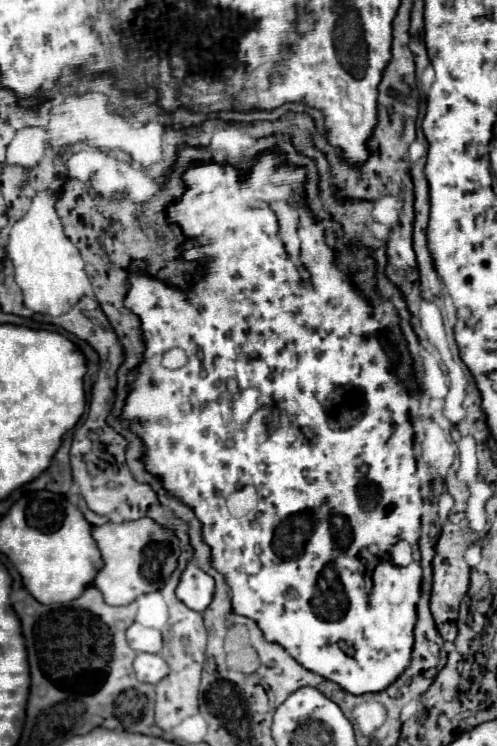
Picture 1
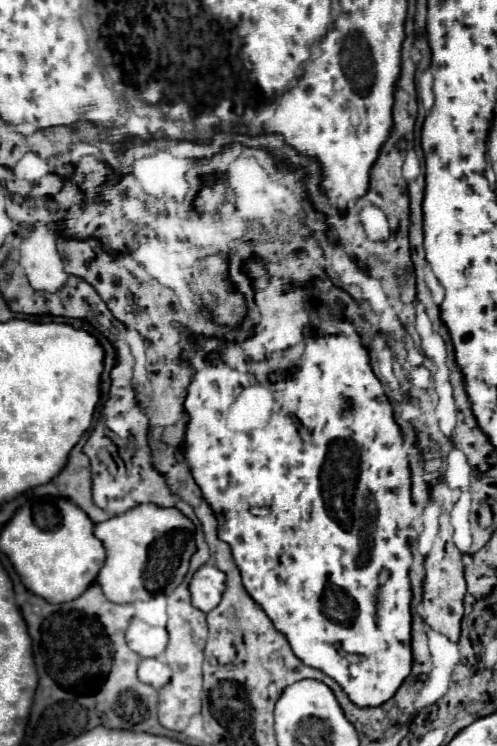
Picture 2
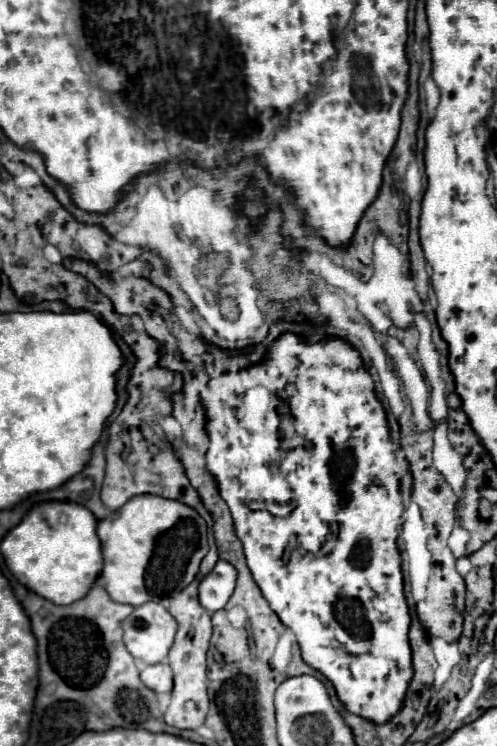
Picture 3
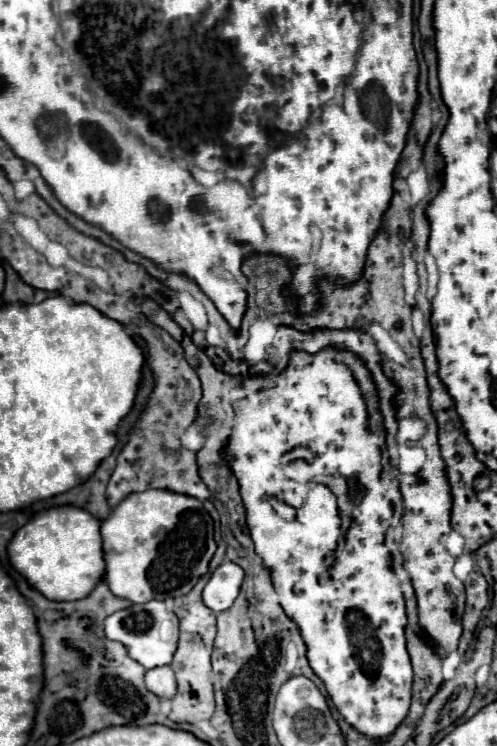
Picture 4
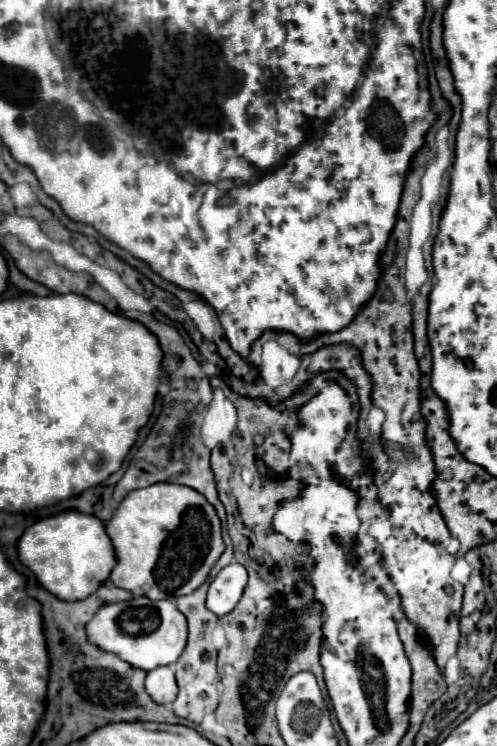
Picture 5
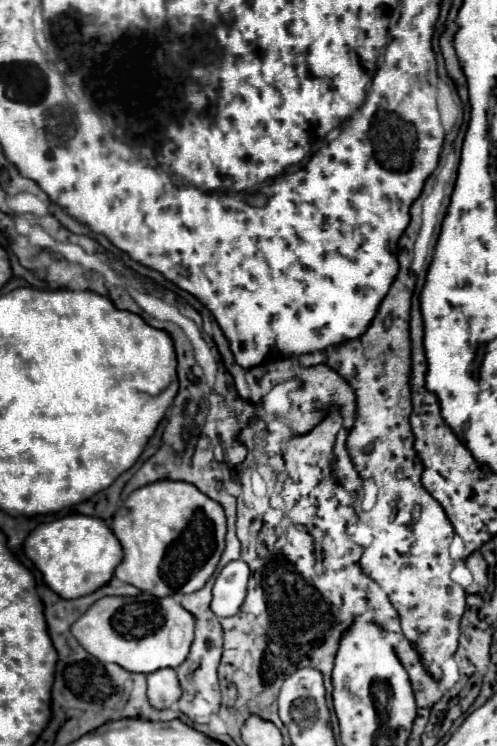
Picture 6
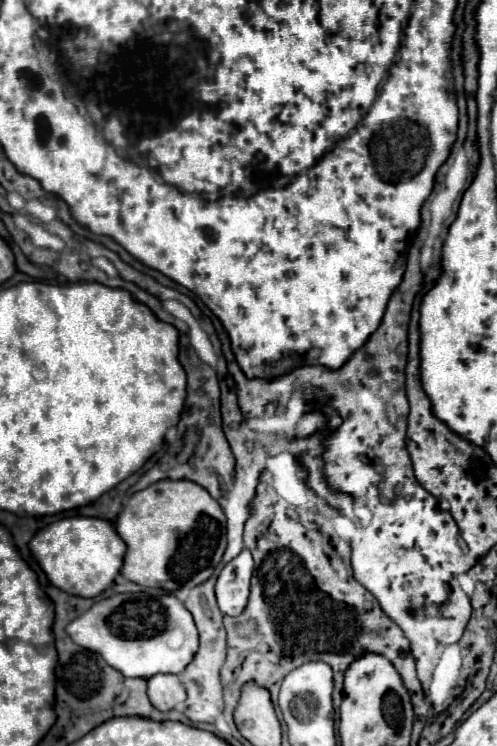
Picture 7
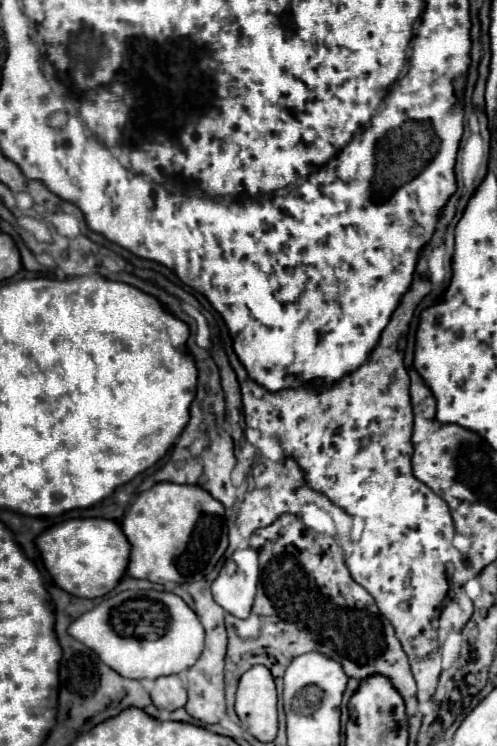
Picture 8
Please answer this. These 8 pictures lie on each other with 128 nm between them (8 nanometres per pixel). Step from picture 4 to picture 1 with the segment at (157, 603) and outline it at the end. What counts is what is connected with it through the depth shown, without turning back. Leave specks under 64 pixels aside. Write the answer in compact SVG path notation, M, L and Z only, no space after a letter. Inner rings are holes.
M134 622L128 632L126 632L128 644L132 650L136 652L150 652L150 654L158 654L162 650L162 634L158 630L146 628L138 622Z

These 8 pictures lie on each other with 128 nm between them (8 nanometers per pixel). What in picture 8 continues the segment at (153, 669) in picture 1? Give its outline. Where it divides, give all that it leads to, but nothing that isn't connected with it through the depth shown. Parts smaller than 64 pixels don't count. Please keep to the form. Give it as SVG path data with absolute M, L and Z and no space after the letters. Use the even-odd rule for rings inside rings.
M176 674L158 678L154 682L154 688L152 688L150 696L152 696L152 702L158 708L168 708L168 710L182 708L186 704L186 700L188 700L186 688L184 688L182 680Z

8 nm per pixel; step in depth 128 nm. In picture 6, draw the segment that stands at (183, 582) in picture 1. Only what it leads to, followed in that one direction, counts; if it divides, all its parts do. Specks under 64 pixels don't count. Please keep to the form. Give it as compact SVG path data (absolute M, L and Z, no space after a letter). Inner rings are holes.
M244 560L228 562L214 582L214 598L212 598L212 612L218 618L234 616L244 598L246 598L246 584L248 584L250 568Z

